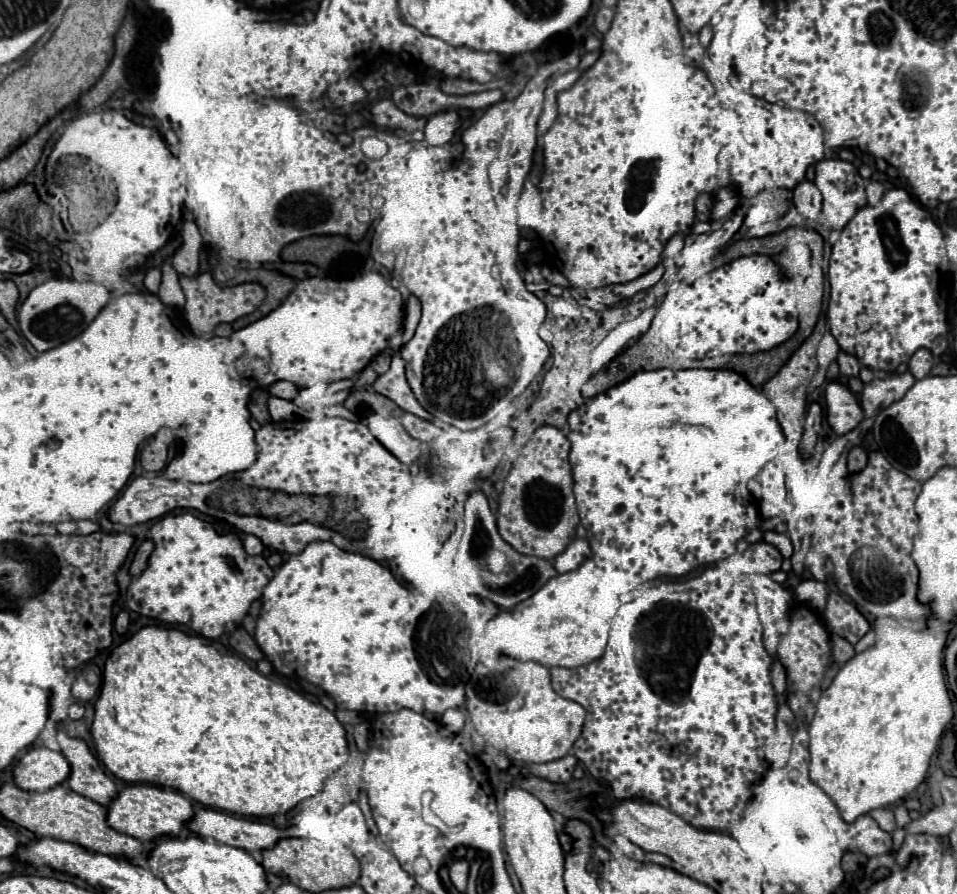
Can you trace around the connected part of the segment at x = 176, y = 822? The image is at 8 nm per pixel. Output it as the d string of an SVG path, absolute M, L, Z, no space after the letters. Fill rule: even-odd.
M147 783L128 784L117 797L107 805L107 823L125 835L131 835L139 841L153 841L161 835L179 835L183 825L193 817L191 801L175 791Z

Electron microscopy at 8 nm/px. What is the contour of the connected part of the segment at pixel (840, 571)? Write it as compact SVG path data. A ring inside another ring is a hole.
M879 451L869 455L867 467L851 475L847 485L847 493L829 495L815 509L813 549L835 563L839 591L865 613L911 621L929 619L931 607L917 599L919 569L911 559L913 535L919 523L915 499L923 485L891 467Z

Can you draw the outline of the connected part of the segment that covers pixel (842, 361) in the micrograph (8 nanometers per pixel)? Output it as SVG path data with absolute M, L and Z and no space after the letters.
M839 353L837 357L837 363L839 363L839 369L845 377L859 377L859 359L853 357L853 355L847 355L847 353Z

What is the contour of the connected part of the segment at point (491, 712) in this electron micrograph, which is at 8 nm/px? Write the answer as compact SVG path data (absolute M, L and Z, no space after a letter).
M515 661L515 669L493 673L479 663L465 685L465 707L479 735L513 761L549 763L565 757L581 735L585 709L559 697L551 687L549 669L533 661Z

